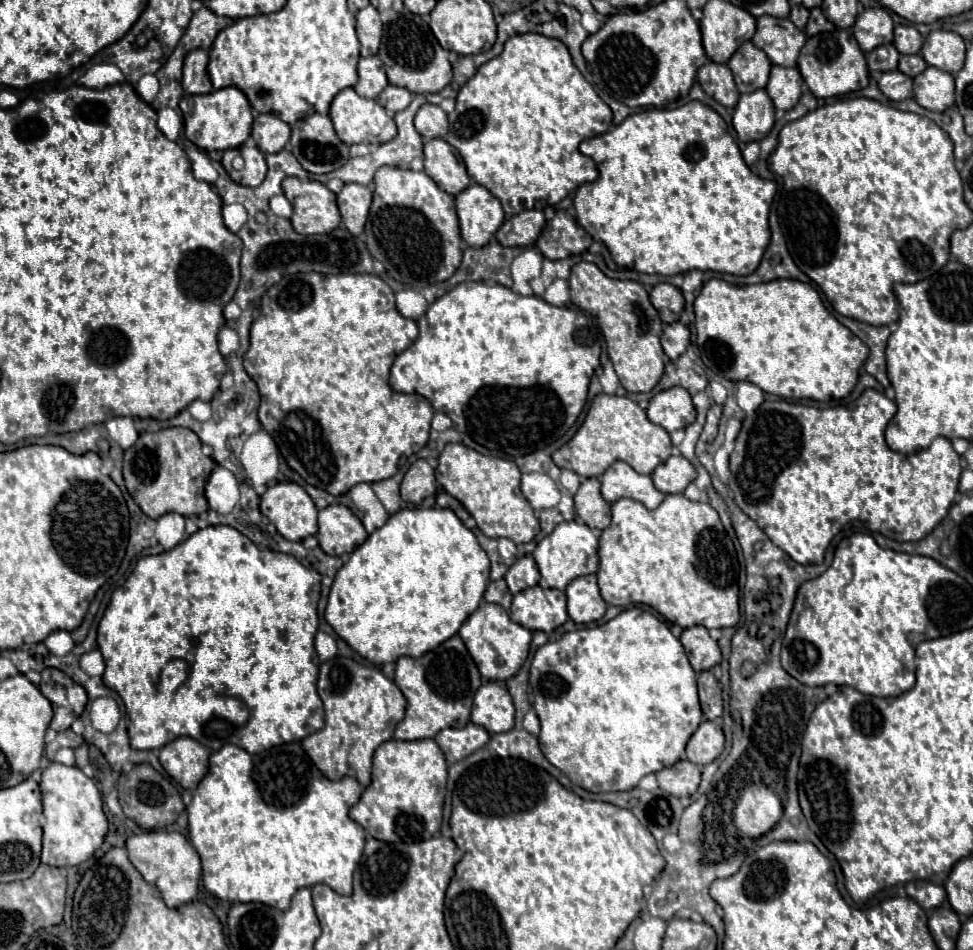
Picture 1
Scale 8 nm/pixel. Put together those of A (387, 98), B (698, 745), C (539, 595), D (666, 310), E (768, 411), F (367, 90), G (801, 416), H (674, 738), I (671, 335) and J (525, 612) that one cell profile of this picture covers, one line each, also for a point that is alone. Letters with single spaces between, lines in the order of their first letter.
A
B
C J
D
E G
F
H
I

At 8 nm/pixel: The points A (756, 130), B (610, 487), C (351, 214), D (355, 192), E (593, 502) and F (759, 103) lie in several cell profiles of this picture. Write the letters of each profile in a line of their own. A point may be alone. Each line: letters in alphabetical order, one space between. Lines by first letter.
A F
B
C D
E

